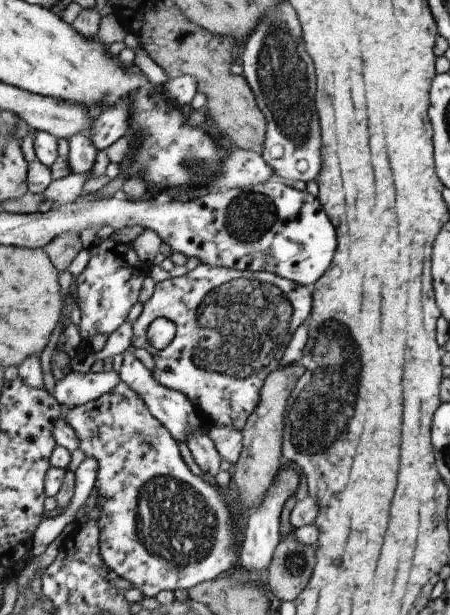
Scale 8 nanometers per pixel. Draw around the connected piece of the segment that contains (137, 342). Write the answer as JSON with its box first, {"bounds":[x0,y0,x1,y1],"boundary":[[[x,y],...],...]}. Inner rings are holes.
{"bounds":[132,263,314,432],"boundary":[[[201,263],[182,277],[160,282],[155,296],[144,305],[141,316],[134,324],[132,346],[147,349],[157,360],[153,376],[171,388],[183,392],[197,407],[207,423],[212,426],[235,426],[244,432],[248,420],[260,407],[266,381],[280,366],[295,333],[312,318],[314,287],[299,284],[278,274],[263,271],[242,271]],[[167,317],[178,326],[175,342],[165,350],[153,348],[149,329],[155,320]]]}

